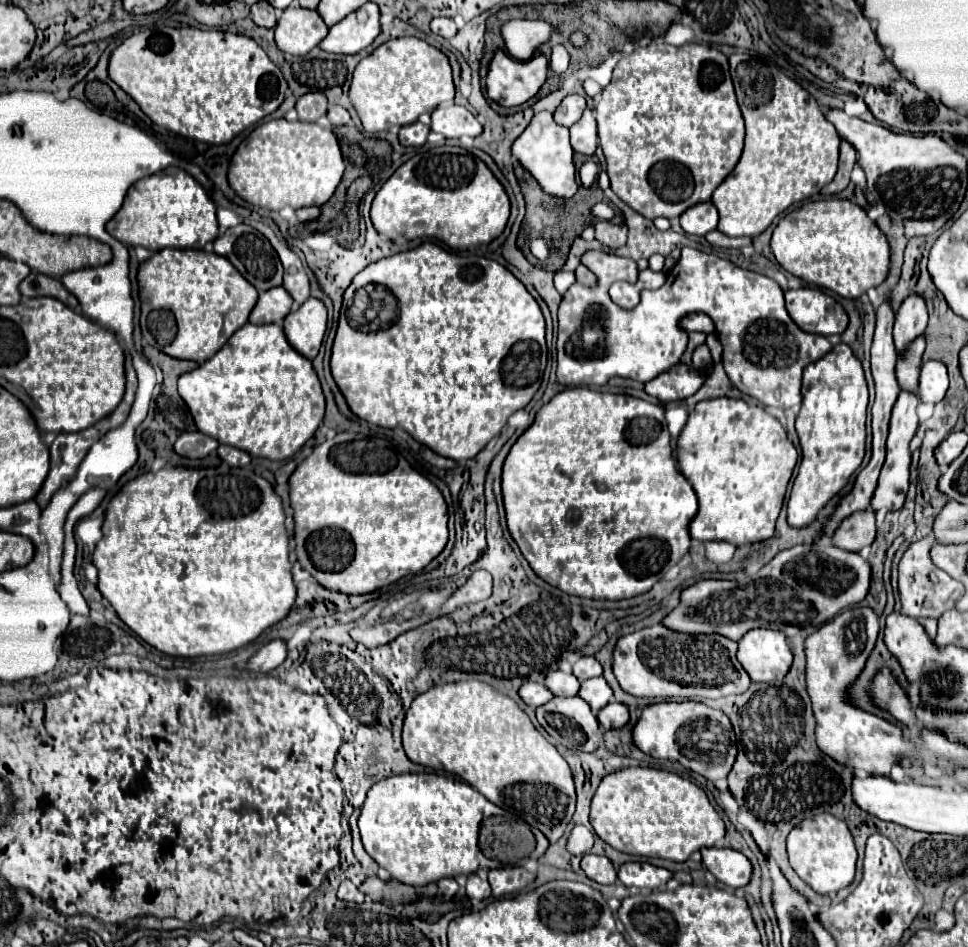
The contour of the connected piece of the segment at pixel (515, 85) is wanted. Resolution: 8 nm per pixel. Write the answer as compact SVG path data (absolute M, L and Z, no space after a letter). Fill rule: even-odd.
M497 49L495 55L493 55L493 59L489 61L489 71L487 71L487 81L485 81L487 95L489 95L489 99L493 99L501 107L523 105L529 97L537 95L537 91L541 89L541 85L547 79L548 70L549 61L541 53L533 55L529 61L517 61L509 53Z

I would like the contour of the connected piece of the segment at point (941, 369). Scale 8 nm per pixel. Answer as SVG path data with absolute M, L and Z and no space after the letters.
M927 361L921 365L917 395L923 403L933 403L933 405L939 403L945 397L947 387L949 387L947 369L941 361Z

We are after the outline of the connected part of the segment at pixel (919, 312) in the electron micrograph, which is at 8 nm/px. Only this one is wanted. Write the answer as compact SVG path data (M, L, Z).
M907 297L897 311L895 317L895 327L893 327L893 339L895 339L895 349L897 355L907 353L909 345L923 335L927 325L927 307L921 297Z

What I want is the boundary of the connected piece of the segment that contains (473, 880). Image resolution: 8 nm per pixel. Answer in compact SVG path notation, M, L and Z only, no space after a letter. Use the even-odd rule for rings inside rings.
M476 873L470 875L466 884L466 896L478 900L491 897L491 887L488 880L481 879Z

